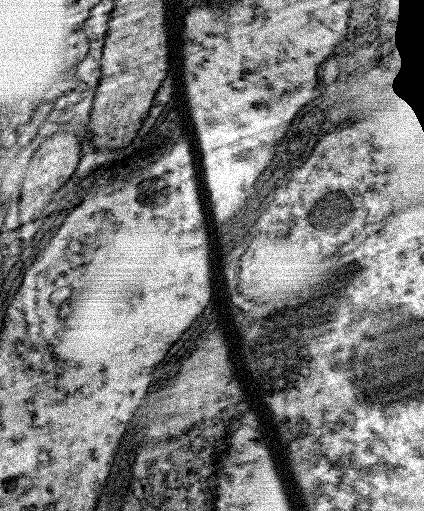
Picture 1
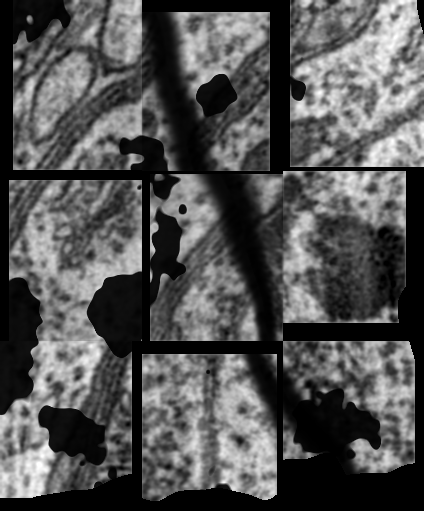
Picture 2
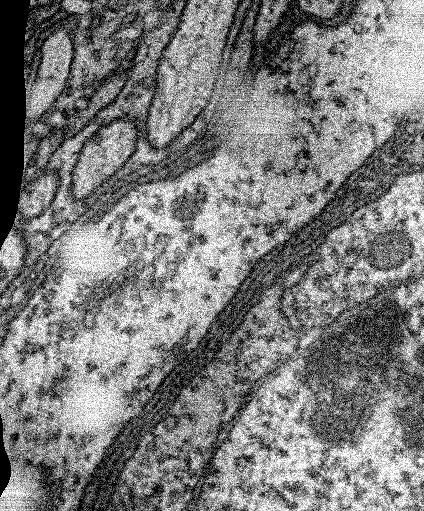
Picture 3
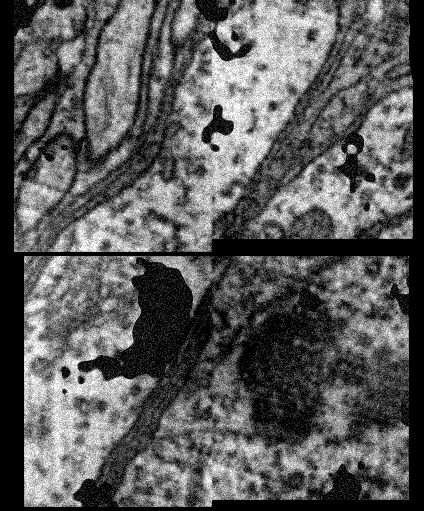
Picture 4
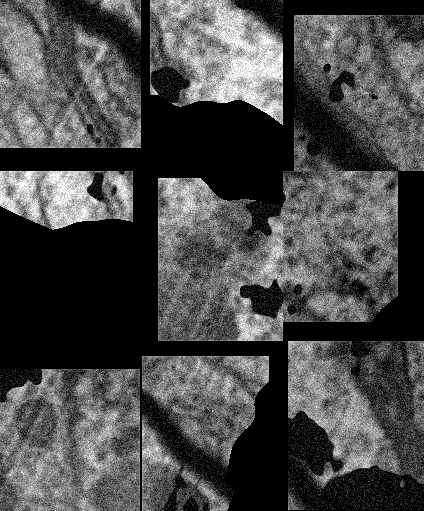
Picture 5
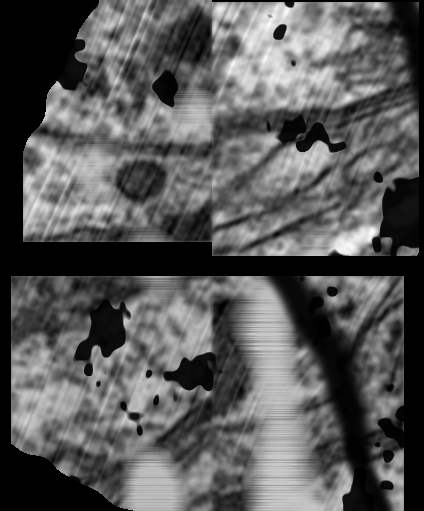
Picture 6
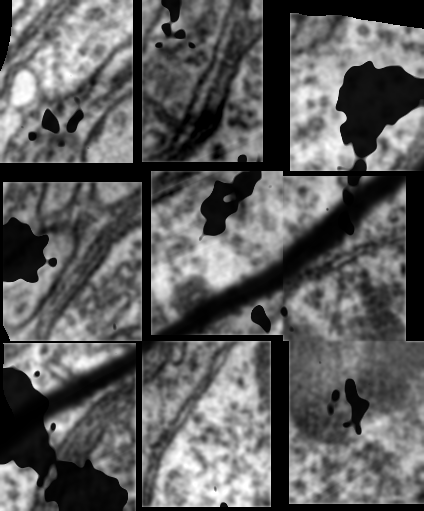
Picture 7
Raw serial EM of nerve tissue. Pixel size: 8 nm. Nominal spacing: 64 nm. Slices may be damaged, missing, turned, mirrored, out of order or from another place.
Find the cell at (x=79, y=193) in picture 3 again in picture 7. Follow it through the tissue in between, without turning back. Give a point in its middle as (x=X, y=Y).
(x=114, y=150)

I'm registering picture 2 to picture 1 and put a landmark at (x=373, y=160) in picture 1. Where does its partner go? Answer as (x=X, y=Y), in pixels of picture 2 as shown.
(x=354, y=85)

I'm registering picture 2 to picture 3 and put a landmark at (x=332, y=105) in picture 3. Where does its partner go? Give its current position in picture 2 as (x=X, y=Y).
(x=186, y=26)

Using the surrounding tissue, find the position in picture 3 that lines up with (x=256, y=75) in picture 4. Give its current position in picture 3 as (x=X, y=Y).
(x=358, y=85)

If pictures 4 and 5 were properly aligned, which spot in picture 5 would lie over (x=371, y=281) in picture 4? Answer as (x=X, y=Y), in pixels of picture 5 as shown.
(x=111, y=384)

